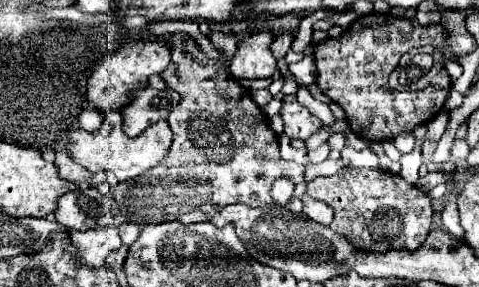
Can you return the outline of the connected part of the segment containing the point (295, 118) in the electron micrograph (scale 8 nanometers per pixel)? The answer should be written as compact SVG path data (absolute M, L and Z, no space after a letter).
M297 101L283 103L281 115L283 115L283 121L285 121L285 135L289 139L307 141L315 131L319 131L323 127L323 123L315 115L311 115L307 111L307 107L303 107Z

